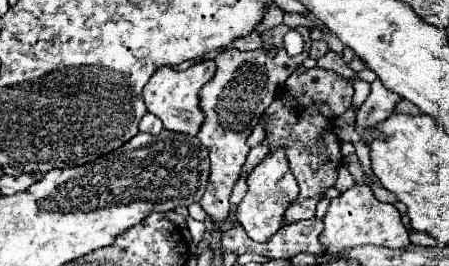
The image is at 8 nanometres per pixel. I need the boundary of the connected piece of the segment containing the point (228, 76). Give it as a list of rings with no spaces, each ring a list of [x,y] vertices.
[[[279,24],[261,34],[261,40],[273,40],[273,46],[277,48],[277,54],[273,58],[267,54],[267,48],[253,50],[253,52],[241,52],[241,50],[229,48],[229,50],[219,52],[215,56],[215,64],[217,64],[215,76],[199,92],[199,106],[201,106],[201,112],[205,114],[205,120],[201,124],[197,138],[207,146],[209,158],[211,158],[209,184],[205,188],[205,194],[199,206],[213,220],[215,228],[221,228],[229,216],[229,210],[231,210],[229,196],[231,196],[235,182],[239,180],[241,166],[245,164],[245,158],[249,154],[247,136],[259,124],[259,118],[263,116],[267,106],[277,98],[285,80],[291,76],[297,64],[301,64],[309,56],[309,46],[311,46],[309,28],[305,26],[297,28],[297,32],[305,40],[305,50],[297,56],[287,56],[283,48],[283,36],[287,30],[289,26]]]

